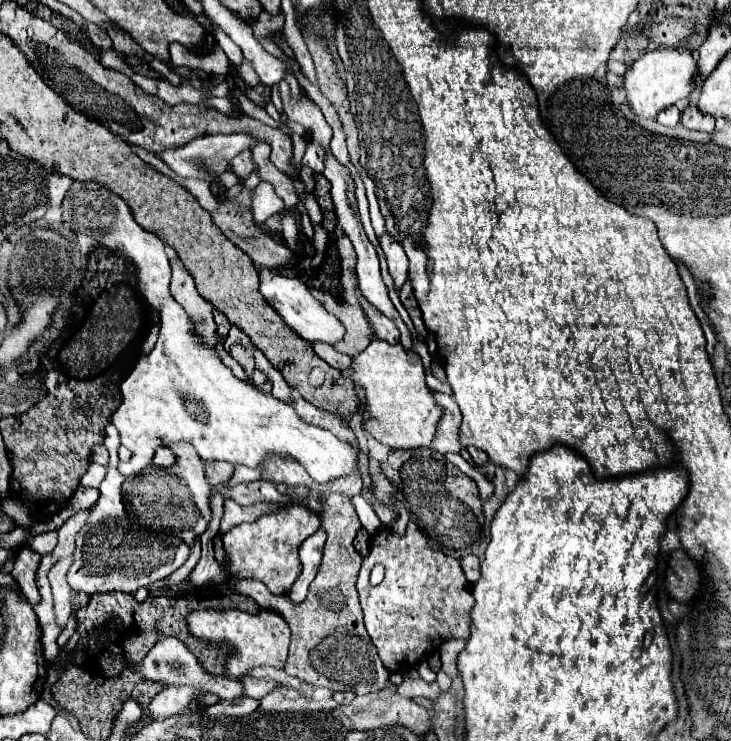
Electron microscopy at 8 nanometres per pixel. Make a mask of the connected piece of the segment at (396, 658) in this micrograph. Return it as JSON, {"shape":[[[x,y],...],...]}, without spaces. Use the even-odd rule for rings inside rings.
{"shape":[[[408,522],[406,534],[398,536],[392,528],[382,526],[370,542],[370,554],[362,560],[362,568],[358,572],[356,590],[360,596],[360,606],[364,610],[364,624],[366,630],[382,658],[384,666],[390,672],[404,672],[416,668],[420,662],[428,658],[428,654],[448,638],[468,638],[468,612],[472,608],[472,594],[468,592],[464,572],[460,562],[452,556],[446,556],[440,550],[428,548],[424,534],[418,530],[416,522]],[[376,564],[384,564],[386,574],[378,586],[370,584],[370,570]]]}

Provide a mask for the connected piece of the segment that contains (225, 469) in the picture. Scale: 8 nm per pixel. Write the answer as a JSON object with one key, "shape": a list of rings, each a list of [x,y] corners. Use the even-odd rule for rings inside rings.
{"shape":[[[218,460],[204,462],[204,476],[206,476],[206,482],[212,486],[226,484],[228,478],[232,476],[232,470],[234,470],[234,466],[228,462],[218,462]]]}

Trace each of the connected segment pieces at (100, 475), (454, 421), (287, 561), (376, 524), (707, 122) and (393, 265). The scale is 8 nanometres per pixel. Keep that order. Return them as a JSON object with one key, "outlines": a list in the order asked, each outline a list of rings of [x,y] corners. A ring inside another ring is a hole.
{"outlines":[[[[91,463],[88,470],[82,476],[82,486],[86,488],[98,488],[101,485],[106,474],[104,466],[98,466],[96,463]]],[[[432,392],[436,404],[442,408],[442,418],[438,422],[432,448],[436,448],[440,454],[444,452],[460,452],[460,442],[458,442],[458,426],[460,426],[460,410],[458,404],[454,402],[452,396],[444,392]]],[[[290,504],[274,514],[264,514],[250,524],[238,524],[222,536],[226,564],[224,570],[234,578],[254,578],[264,582],[272,594],[290,592],[296,576],[300,574],[298,546],[320,528],[318,516],[300,504]]],[[[358,494],[358,496],[354,496],[352,498],[352,506],[354,506],[354,510],[356,510],[356,514],[358,514],[358,518],[360,518],[360,522],[362,522],[362,526],[372,534],[372,532],[376,532],[376,528],[380,528],[382,526],[382,522],[378,520],[378,516],[374,514],[374,510],[372,510],[372,506]]],[[[688,106],[682,116],[680,116],[680,124],[688,130],[700,130],[706,134],[714,132],[714,120],[712,116],[704,116],[696,106]]],[[[388,232],[380,238],[380,246],[384,250],[384,256],[386,256],[386,262],[388,262],[388,272],[394,280],[394,286],[396,290],[400,290],[408,278],[408,258],[402,250],[402,246],[388,236]]]]}

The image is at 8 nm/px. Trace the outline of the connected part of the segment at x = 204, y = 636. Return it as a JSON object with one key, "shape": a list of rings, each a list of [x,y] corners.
{"shape":[[[263,608],[258,614],[228,609],[226,611],[200,610],[191,612],[187,618],[188,630],[194,638],[204,642],[218,642],[232,648],[226,656],[226,674],[232,678],[246,676],[252,668],[274,666],[284,668],[290,644],[290,626],[284,617],[270,608]]]}

